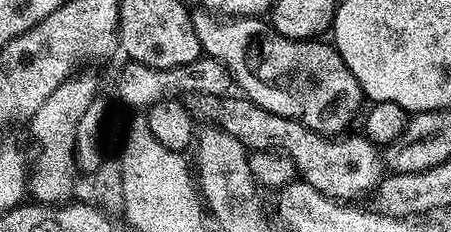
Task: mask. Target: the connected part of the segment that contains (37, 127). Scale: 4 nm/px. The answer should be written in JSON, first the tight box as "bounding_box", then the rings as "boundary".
{"bounding_box":[28,72,99,204],"boundary":[[[90,72],[72,76],[60,88],[56,88],[56,92],[52,92],[48,100],[44,100],[40,112],[36,112],[36,116],[28,123],[28,129],[38,141],[38,159],[35,160],[34,166],[32,162],[32,169],[28,174],[28,194],[35,203],[66,204],[75,197],[74,185],[78,182],[78,174],[80,175],[76,153],[78,126],[84,120],[84,112],[88,112],[88,108],[99,97],[97,80],[86,73]]]}

